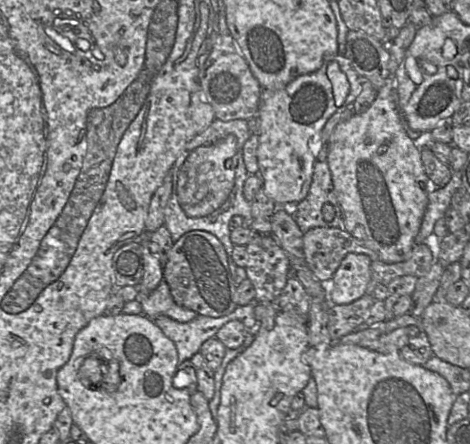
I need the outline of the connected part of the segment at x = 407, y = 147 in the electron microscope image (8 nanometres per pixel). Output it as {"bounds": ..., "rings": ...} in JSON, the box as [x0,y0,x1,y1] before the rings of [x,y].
{"bounds":[327,21,432,264],"rings":[[[409,21],[399,29],[399,34],[389,52],[390,76],[365,112],[355,113],[335,127],[327,158],[335,196],[343,214],[343,228],[362,246],[373,250],[381,261],[388,264],[402,262],[410,256],[428,204],[428,194],[432,189],[420,157],[420,144],[407,135],[400,122],[394,77],[417,29]]]}

